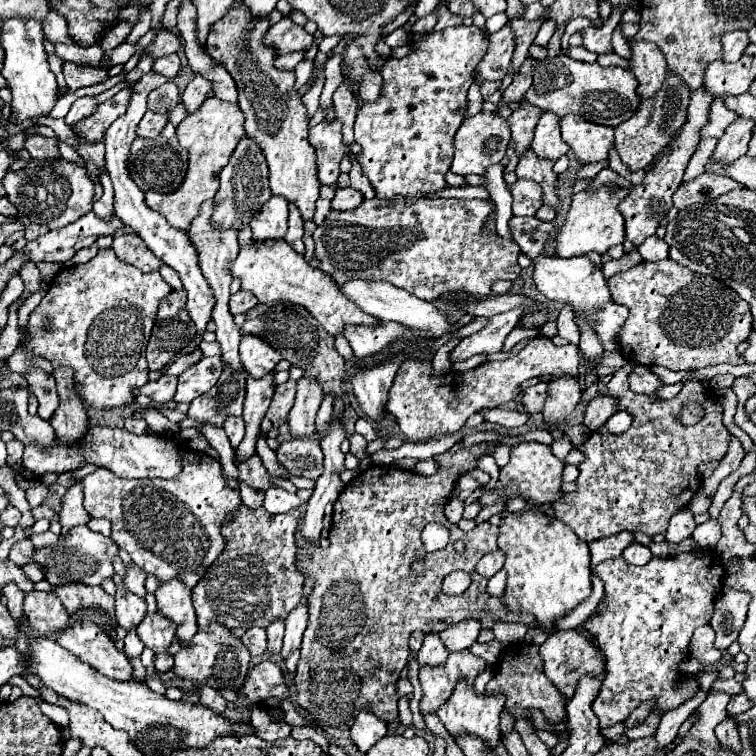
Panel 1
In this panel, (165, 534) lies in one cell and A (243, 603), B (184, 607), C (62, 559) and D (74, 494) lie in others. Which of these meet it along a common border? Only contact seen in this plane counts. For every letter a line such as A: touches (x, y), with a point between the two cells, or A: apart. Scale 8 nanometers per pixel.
A: touches (223, 549)
B: touches (177, 580)
C: touches (115, 541)
D: touches (83, 499)

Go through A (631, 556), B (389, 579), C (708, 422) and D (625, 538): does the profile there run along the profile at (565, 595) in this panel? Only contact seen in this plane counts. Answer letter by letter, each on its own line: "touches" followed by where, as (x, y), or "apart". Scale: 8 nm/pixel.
A: apart
B: touches (516, 613)
C: touches (572, 529)
D: touches (590, 554)

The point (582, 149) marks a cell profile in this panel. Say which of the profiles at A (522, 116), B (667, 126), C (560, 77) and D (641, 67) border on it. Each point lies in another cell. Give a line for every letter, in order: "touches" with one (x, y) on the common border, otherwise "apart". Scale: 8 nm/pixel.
A: apart
B: touches (614, 136)
C: touches (587, 119)
D: apart

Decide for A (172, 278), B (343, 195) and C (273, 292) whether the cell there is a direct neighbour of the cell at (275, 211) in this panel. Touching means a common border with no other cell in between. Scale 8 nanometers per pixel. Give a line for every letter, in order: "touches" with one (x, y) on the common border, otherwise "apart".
A: apart
B: apart
C: touches (268, 240)

